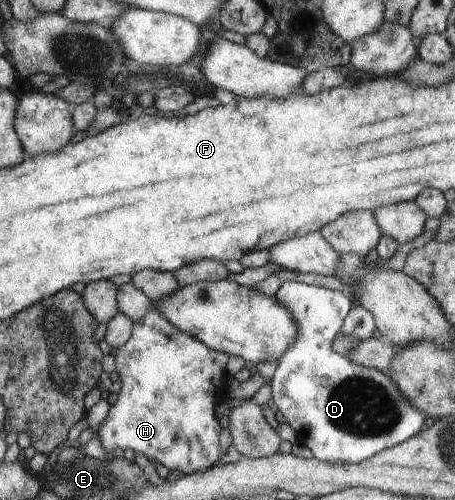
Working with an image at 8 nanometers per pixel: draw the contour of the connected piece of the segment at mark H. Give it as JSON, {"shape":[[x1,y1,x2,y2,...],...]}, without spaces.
{"shape":[[151,308,134,322,132,337,117,349,115,357,122,387,117,394,117,402,110,405,109,414,99,432,108,455,124,458,124,449,132,448,135,453,144,454,148,459,163,464,169,470,179,470,184,475,203,472,215,465,221,458,221,424,215,416,217,384,223,384,223,368,225,362,229,362,227,353,213,350,201,339,179,330,157,308]]}

